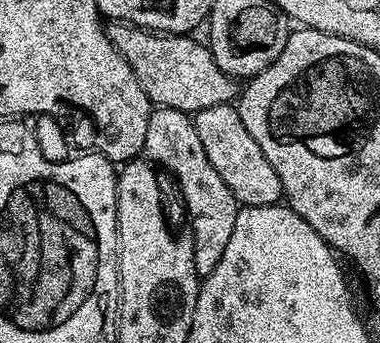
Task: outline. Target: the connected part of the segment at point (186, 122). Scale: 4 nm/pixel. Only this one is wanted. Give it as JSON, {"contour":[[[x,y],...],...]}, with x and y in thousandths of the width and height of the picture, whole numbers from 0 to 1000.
{"contour":[[[413,315],[395,329],[376,449],[389,469],[453,510],[461,531],[466,516],[471,577],[484,598],[497,665],[508,673],[513,793],[521,813],[537,816],[555,793],[566,793],[566,776],[576,770],[589,729],[597,726],[597,700],[608,700],[608,673],[618,665],[618,630],[629,609],[624,574],[613,569],[608,548],[597,548],[597,536],[587,531],[587,513],[566,501],[555,466],[545,466],[545,443],[534,443],[534,417],[524,411],[524,385],[513,385],[505,341],[484,321]]]}

